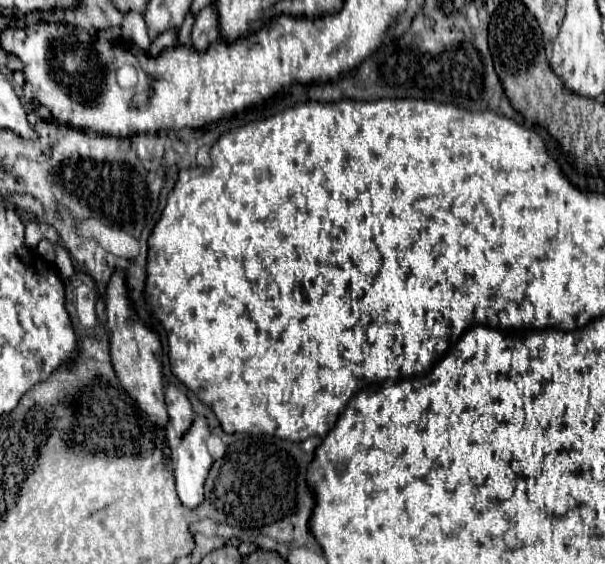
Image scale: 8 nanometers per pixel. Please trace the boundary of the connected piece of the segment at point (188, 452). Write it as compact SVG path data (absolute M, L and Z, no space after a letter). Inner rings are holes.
M195 416L193 426L179 440L171 456L171 462L173 462L171 470L173 470L177 494L181 504L189 510L195 510L205 500L203 484L213 464L213 458L209 456L205 446L207 436L209 436L209 428L205 418Z

